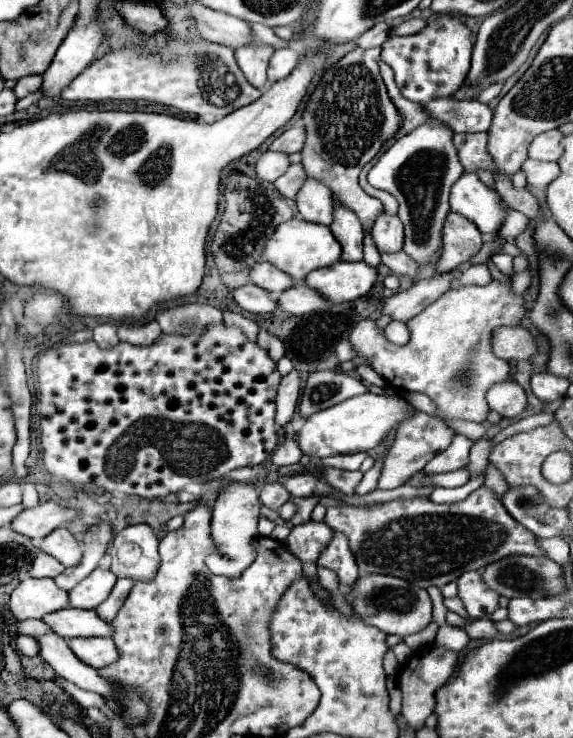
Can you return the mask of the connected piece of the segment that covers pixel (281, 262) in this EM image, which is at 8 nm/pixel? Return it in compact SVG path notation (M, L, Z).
M294 217L294 219L286 221L286 223L280 223L276 227L274 235L268 239L268 243L264 247L262 257L268 263L274 263L274 267L278 267L280 271L286 271L286 275L290 275L296 281L296 285L302 285L304 277L310 271L336 263L340 259L340 253L342 253L342 247L334 239L330 227L308 223L308 221L302 221L302 219Z

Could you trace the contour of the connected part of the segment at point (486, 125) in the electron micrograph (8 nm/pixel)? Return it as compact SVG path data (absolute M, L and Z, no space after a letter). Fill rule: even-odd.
M444 97L434 99L424 107L434 119L446 123L454 133L488 131L492 123L492 109L480 101L457 101Z

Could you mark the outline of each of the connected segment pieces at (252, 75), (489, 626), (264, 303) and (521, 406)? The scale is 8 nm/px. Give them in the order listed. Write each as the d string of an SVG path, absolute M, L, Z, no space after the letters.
M246 45L234 51L236 63L242 69L246 81L250 81L256 89L262 89L266 85L266 69L268 61L272 57L274 49L268 45Z
M476 619L476 621L470 621L470 625L466 627L466 633L470 635L470 639L484 639L484 641L490 641L490 639L500 637L500 631L494 627L494 621L492 619Z
M252 283L234 289L232 297L238 303L238 307L242 307L248 313L272 313L276 309L276 295L270 295L268 291Z
M516 381L498 383L490 387L490 391L486 393L486 399L490 409L500 413L502 419L516 419L528 405L526 393Z

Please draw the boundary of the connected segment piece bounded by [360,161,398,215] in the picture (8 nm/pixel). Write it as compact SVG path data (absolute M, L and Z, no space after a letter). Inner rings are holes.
M372 161L372 163L368 163L368 165L362 169L362 173L360 173L360 185L362 185L362 189L364 189L368 195L372 195L372 197L376 197L376 199L380 199L380 201L382 201L382 205L384 205L384 211L386 211L386 213L396 215L396 213L398 213L398 201L396 201L390 193L386 193L386 191L378 191L378 189L370 187L370 185L368 185L368 181L366 181L366 173L368 173L368 169L370 169L372 165L374 165L374 161Z

